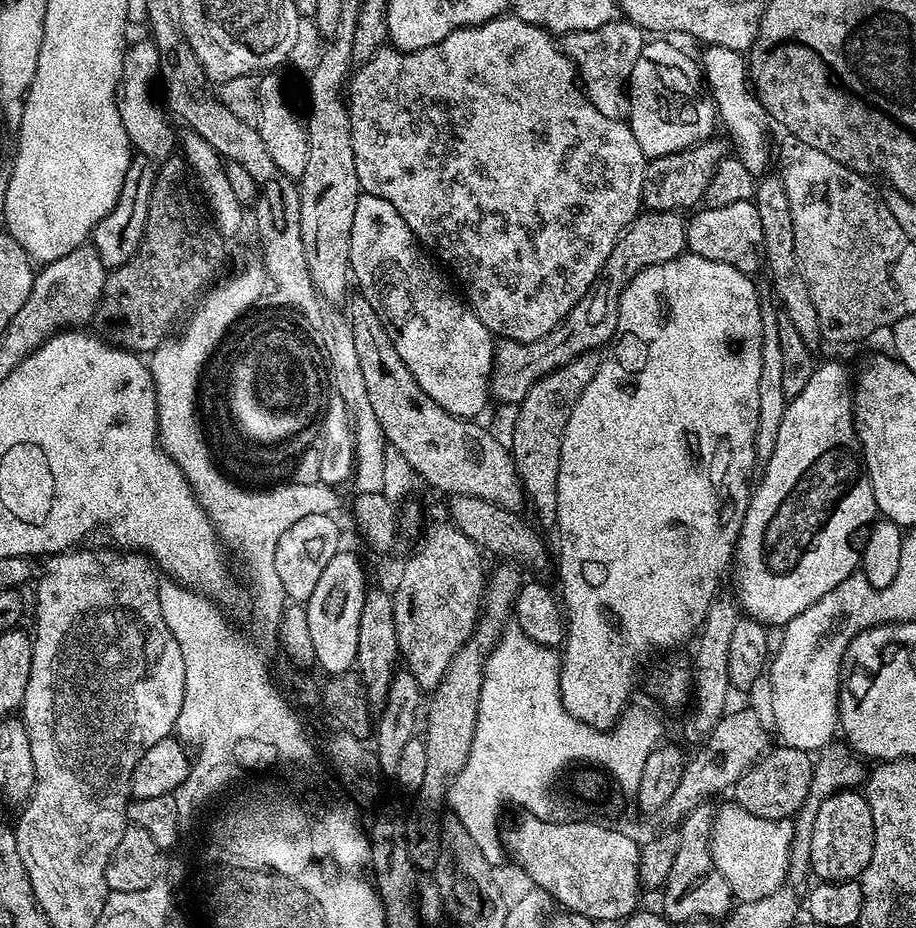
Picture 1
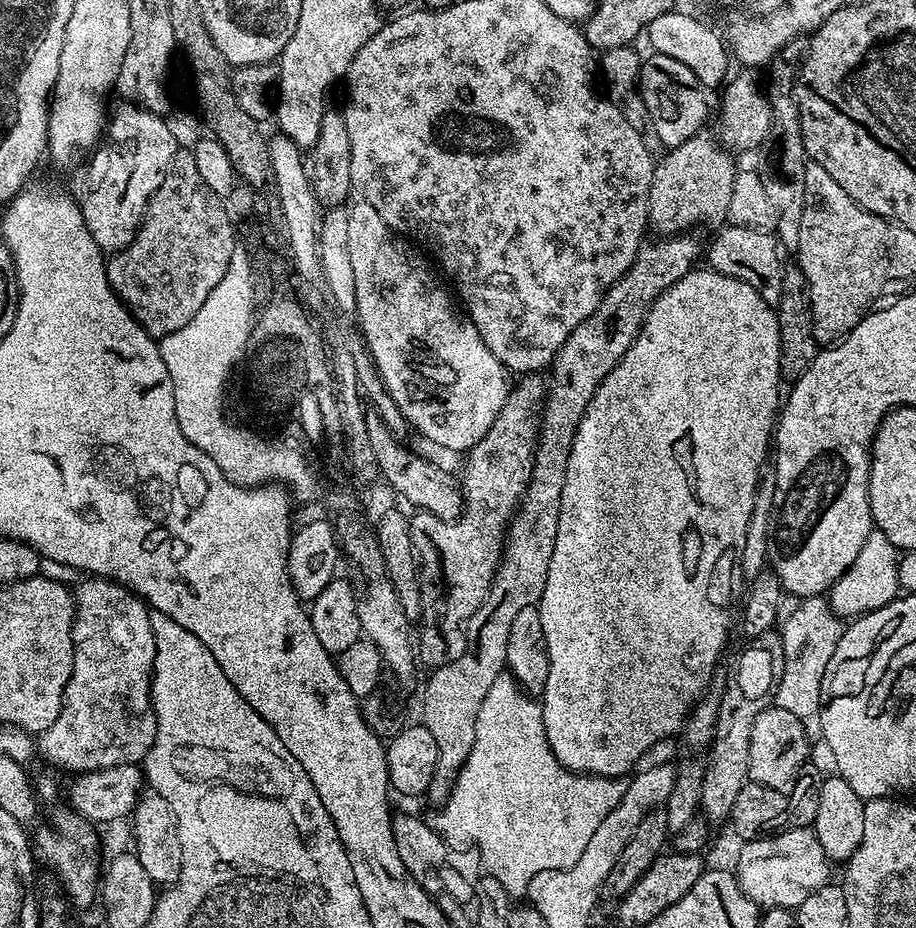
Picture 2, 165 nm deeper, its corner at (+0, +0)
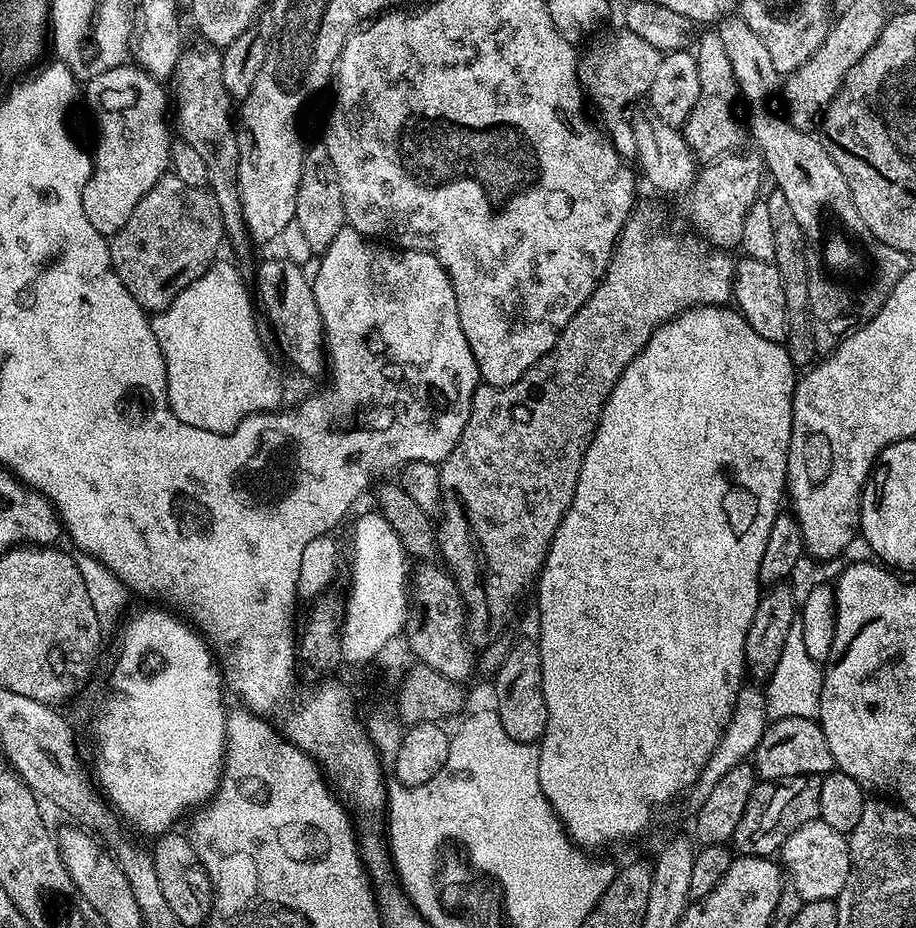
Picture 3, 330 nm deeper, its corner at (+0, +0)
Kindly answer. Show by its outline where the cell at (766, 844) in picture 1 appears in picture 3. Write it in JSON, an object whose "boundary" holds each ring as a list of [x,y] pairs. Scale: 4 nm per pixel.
{"boundary":[[[814,819],[806,822],[784,844],[782,849],[783,867],[796,884],[804,902],[810,900],[835,900],[846,886],[852,869],[852,859],[848,849],[848,836],[826,826],[826,822]]]}

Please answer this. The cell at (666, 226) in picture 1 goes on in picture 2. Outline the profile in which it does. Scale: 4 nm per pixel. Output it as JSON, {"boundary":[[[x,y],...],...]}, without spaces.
{"boundary":[[[707,130],[695,132],[681,144],[669,147],[664,157],[655,161],[648,195],[648,223],[651,231],[656,234],[684,234],[695,224],[705,220],[708,226],[714,225],[715,216],[721,216],[725,221],[729,219],[728,207],[734,191],[734,182],[738,171],[738,164],[732,161],[733,153],[723,148]]]}

